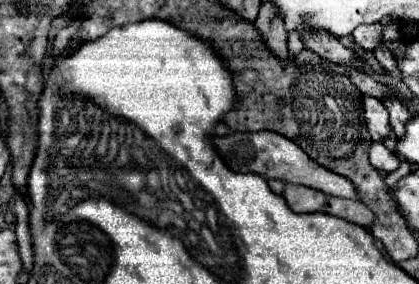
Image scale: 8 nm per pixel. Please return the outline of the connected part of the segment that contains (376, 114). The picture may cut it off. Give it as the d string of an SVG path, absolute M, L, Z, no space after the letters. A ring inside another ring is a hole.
M363 95L363 111L365 111L365 123L369 129L369 135L373 141L383 141L383 137L387 137L387 133L391 131L391 125L387 121L387 109L383 107L383 103L375 97Z

